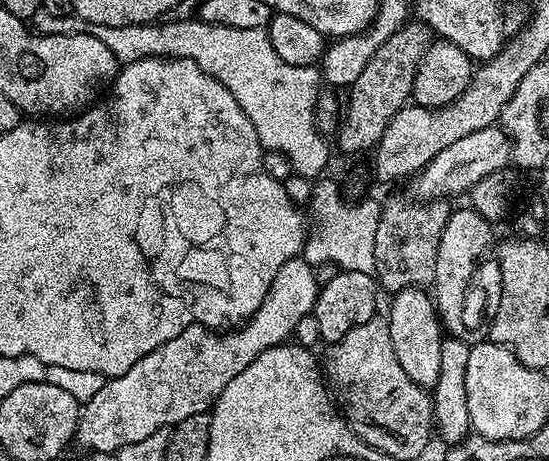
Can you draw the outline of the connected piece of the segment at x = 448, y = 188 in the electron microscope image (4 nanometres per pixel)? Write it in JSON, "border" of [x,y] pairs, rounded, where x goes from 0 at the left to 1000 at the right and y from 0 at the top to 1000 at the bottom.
{"border":[[[911,273],[867,282],[851,297],[823,308],[789,347],[756,380],[760,390],[758,430],[767,436],[783,432],[816,434],[818,423],[840,423],[860,416],[862,406],[880,384],[903,371],[920,371],[931,354],[931,312],[927,295]]]}

